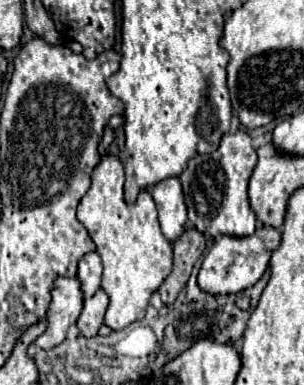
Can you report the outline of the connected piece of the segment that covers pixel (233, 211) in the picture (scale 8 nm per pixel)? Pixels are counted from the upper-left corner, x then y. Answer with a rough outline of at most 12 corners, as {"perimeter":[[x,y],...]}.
{"perimeter":[[246,130],[180,174],[190,224],[250,236],[246,188],[256,150]]}

